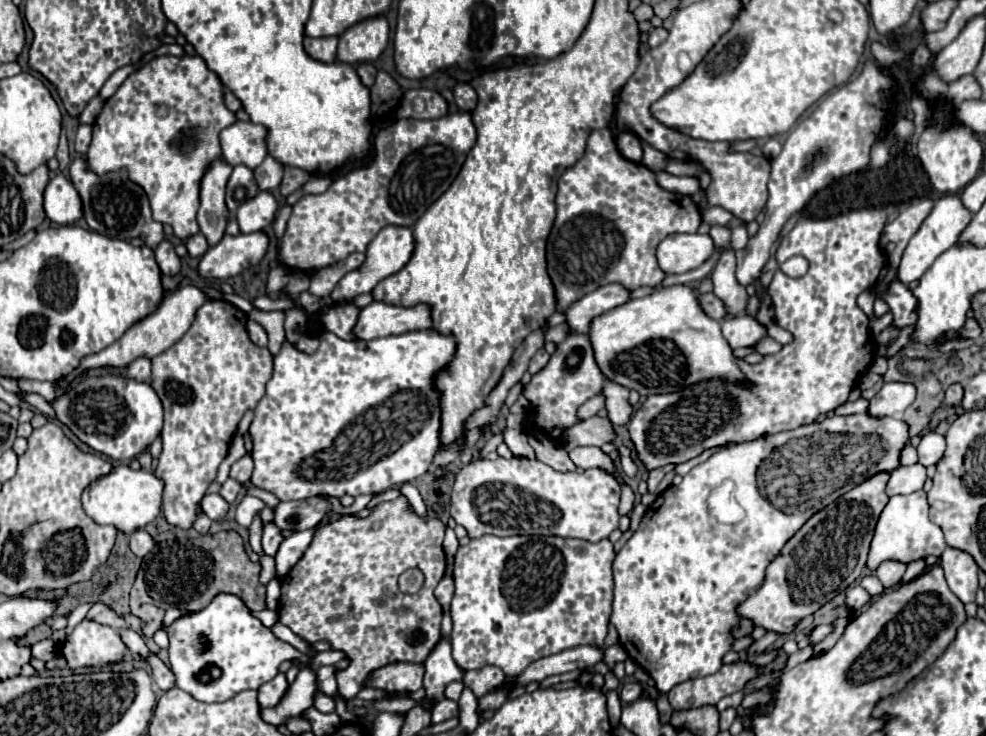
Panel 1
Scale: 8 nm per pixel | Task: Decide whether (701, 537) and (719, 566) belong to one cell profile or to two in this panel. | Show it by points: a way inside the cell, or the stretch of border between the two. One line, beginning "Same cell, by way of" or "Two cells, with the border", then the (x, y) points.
Same cell, by way of (712, 576), (721, 569)

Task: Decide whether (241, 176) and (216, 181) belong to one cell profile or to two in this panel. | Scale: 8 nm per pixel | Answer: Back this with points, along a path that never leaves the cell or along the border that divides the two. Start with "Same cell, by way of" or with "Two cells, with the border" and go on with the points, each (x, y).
Two cells, with the border (230, 217), (229, 209), (226, 205), (225, 194), (226, 187), (230, 175), (232, 175), (233, 168)

